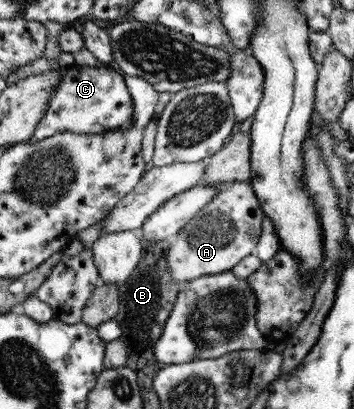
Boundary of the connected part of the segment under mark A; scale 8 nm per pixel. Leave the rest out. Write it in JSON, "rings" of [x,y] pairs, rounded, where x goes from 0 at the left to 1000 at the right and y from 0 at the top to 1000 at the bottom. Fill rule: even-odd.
{"rings":[[[661,443],[627,457],[605,489],[556,518],[494,579],[497,592],[475,616],[475,650],[486,645],[489,687],[508,699],[568,675],[653,663],[686,631],[718,621],[749,526],[706,447]]]}

